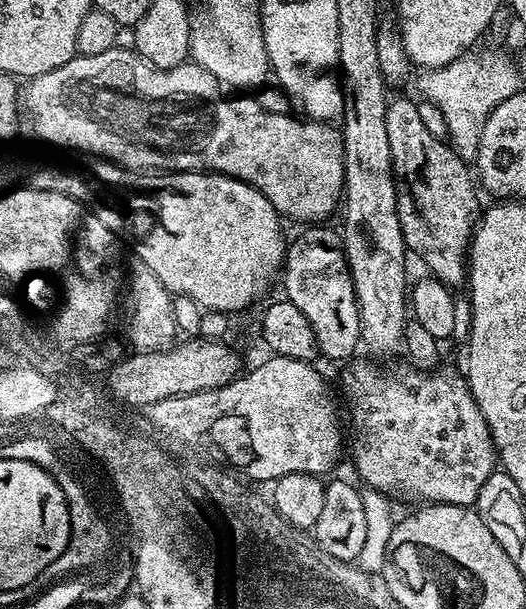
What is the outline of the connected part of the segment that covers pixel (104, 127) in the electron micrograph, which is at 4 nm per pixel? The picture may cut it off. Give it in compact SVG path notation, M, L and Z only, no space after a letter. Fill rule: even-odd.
M114 48L113 50L105 50L105 54L93 54L92 56L81 56L76 55L69 62L65 62L65 66L57 66L57 70L53 70L52 72L46 72L45 74L41 74L40 76L32 76L30 79L26 81L27 84L27 93L25 91L21 96L21 104L25 109L25 120L31 123L31 132L36 136L39 140L44 140L44 145L54 146L59 150L74 150L79 154L86 154L92 158L102 158L104 160L109 160L113 164L119 164L122 168L130 168L132 170L146 170L148 173L165 173L165 172L209 172L212 174L218 174L221 176L232 176L234 180L240 180L241 182L245 182L249 186L253 186L257 189L261 194L265 194L265 198L269 198L269 202L273 202L273 206L275 209L279 211L280 217L288 218L287 216L292 216L295 220L307 220L303 222L327 222L331 215L335 212L335 207L340 207L341 201L345 196L345 162L343 161L343 133L340 131L338 127L334 123L324 122L321 120L308 120L300 118L298 115L290 114L291 116L286 116L283 112L270 112L267 108L262 108L261 105L258 104L257 101L254 100L254 95L251 94L227 94L231 96L223 96L223 92L225 93L224 85L220 84L219 80L213 74L209 74L209 70L205 70L201 65L196 64L194 62L188 62L186 64L182 64L181 66L177 66L176 68L158 68L157 66L153 66L145 59L144 56L140 56L138 52L131 51L129 49L121 49Z

